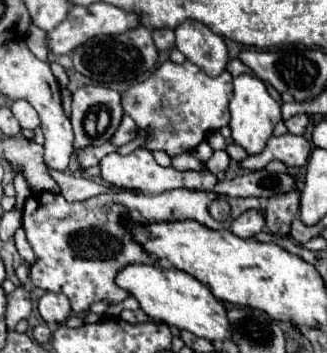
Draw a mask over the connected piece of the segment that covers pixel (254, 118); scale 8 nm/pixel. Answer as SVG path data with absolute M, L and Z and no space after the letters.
M238 75L234 79L234 97L230 101L230 129L232 129L232 139L240 147L244 147L250 155L258 155L264 147L266 141L272 135L274 125L280 121L280 103L276 103L264 81L260 81L256 75Z

